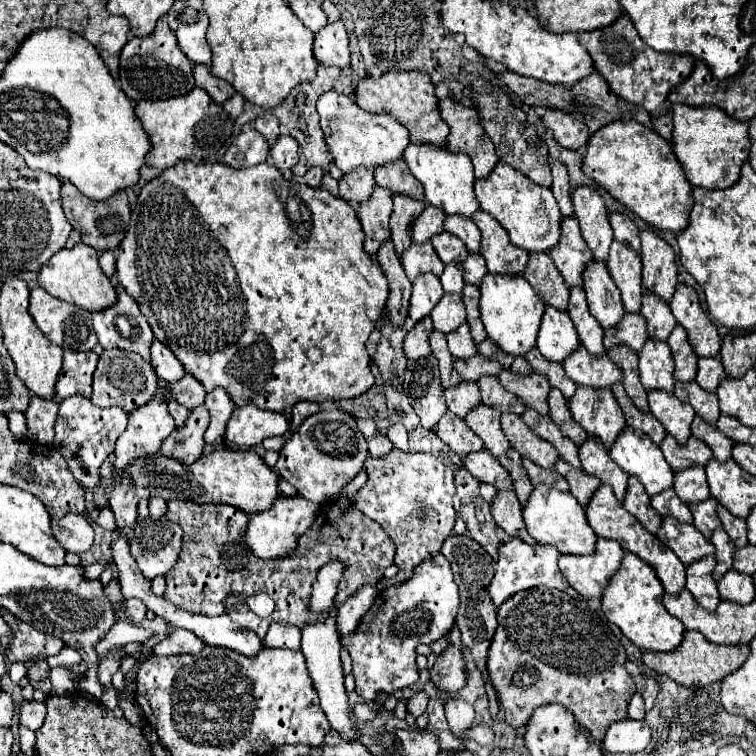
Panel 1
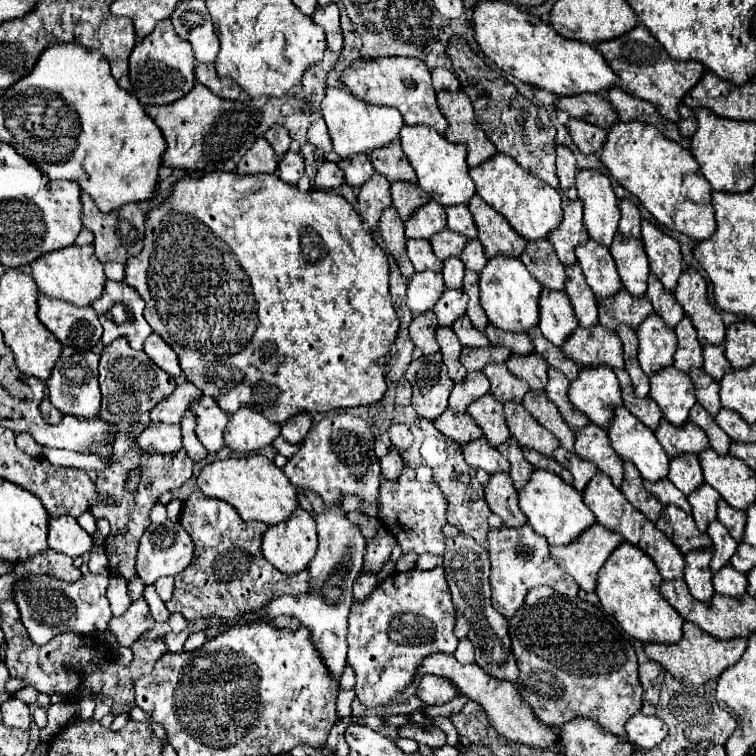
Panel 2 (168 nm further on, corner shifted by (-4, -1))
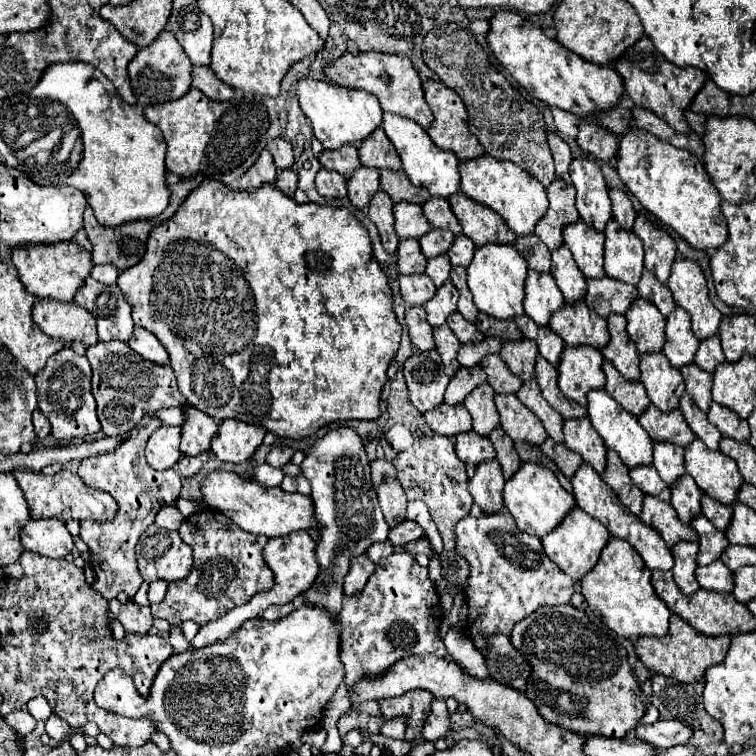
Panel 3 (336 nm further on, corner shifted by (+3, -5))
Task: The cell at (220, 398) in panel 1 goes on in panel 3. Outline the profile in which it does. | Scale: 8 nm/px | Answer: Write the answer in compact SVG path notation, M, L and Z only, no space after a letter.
M183 407L183 425L181 425L181 453L199 455L209 451L211 439L217 433L217 423L193 407Z

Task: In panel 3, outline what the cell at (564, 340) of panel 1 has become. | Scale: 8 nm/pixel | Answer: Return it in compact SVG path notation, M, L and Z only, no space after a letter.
M529 271L525 281L525 299L523 307L525 313L541 327L549 325L549 319L555 311L559 311L565 305L563 293L555 285L553 275L549 273L535 273Z

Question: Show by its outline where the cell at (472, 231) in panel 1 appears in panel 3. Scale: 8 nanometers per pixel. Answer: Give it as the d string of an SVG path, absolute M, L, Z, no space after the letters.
M431 197L427 203L423 203L423 213L429 219L431 227L441 227L441 229L449 229L455 235L461 235L461 225L455 217L455 213L451 211L451 205L445 199L439 197Z

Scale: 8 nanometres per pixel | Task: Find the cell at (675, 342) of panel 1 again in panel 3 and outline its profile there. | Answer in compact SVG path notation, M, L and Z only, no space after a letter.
M677 307L667 317L665 335L667 335L667 343L663 347L663 353L669 359L669 363L675 365L677 369L693 363L693 357L699 347L699 339L691 331L691 319L687 311Z

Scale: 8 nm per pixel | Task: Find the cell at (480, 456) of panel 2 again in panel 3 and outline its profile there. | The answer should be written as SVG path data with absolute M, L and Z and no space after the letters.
M469 431L469 433L461 433L455 439L455 451L457 457L463 463L485 463L485 461L493 461L495 459L495 449L491 445L491 441L487 437L479 437L477 433Z

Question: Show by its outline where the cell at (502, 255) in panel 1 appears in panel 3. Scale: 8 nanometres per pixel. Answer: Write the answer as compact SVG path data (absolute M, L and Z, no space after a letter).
M457 193L449 197L451 209L455 217L459 219L463 233L475 241L475 245L487 245L487 243L501 243L501 245L513 245L517 235L511 233L511 229L505 225L505 221L489 207L475 203L465 193Z

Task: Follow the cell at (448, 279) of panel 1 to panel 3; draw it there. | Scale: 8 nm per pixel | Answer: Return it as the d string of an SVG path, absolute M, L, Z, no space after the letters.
M439 255L439 257L427 261L425 273L433 279L435 287L441 287L449 279L449 271L451 271L451 261L449 261L447 255Z

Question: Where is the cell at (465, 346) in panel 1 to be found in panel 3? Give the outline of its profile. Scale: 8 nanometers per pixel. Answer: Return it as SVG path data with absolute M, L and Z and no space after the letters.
M457 311L447 319L447 325L451 327L451 331L455 333L455 337L461 341L461 343L477 343L481 341L481 333L477 331L477 327L469 321L465 321Z

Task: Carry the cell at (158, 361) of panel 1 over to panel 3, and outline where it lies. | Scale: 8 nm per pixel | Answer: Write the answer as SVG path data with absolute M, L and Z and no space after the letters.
M135 327L135 335L127 345L135 353L145 357L147 361L153 361L159 365L169 365L169 355L167 355L165 347L159 343L159 339L151 331L147 331L143 327Z

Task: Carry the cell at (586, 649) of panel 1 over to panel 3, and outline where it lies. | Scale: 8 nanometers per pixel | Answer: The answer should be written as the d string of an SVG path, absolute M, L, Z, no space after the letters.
M545 605L537 609L537 613L521 619L513 627L509 639L531 665L531 677L527 681L525 693L537 705L537 711L541 711L545 721L579 735L605 735L613 739L621 739L637 727L637 721L645 713L645 703L641 697L641 687L627 661L627 651L613 631L597 627L585 615L585 611L573 605Z

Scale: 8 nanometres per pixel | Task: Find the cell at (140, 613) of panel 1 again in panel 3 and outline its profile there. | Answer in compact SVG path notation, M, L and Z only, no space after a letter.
M119 599L107 601L107 621L109 627L113 621L119 621L129 633L147 633L153 625L153 615L149 607L141 607L133 601L121 603Z

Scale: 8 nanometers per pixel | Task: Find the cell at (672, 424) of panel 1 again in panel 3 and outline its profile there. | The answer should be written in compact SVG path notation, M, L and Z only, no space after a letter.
M663 353L641 357L641 383L645 385L651 403L663 413L677 409L679 399L685 393L685 383L679 369L671 367Z

